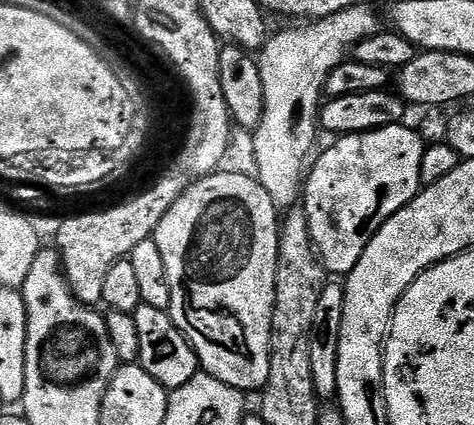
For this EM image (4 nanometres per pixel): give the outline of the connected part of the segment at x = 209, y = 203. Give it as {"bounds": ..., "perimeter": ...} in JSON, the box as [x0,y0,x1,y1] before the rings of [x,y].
{"bounds":[152,171,281,391],"perimeter":[[[218,171],[197,181],[189,189],[175,199],[172,207],[163,215],[159,227],[153,232],[152,240],[159,247],[159,255],[163,255],[163,268],[167,271],[167,283],[171,287],[171,303],[168,307],[170,319],[179,327],[179,331],[191,343],[197,356],[198,366],[204,372],[211,374],[219,383],[227,383],[227,387],[235,387],[242,391],[249,389],[264,390],[269,378],[269,344],[271,343],[271,319],[275,307],[275,275],[277,274],[277,259],[279,257],[279,243],[281,242],[281,225],[279,224],[279,210],[271,199],[271,195],[261,186],[256,176],[245,173],[225,173]]]}

